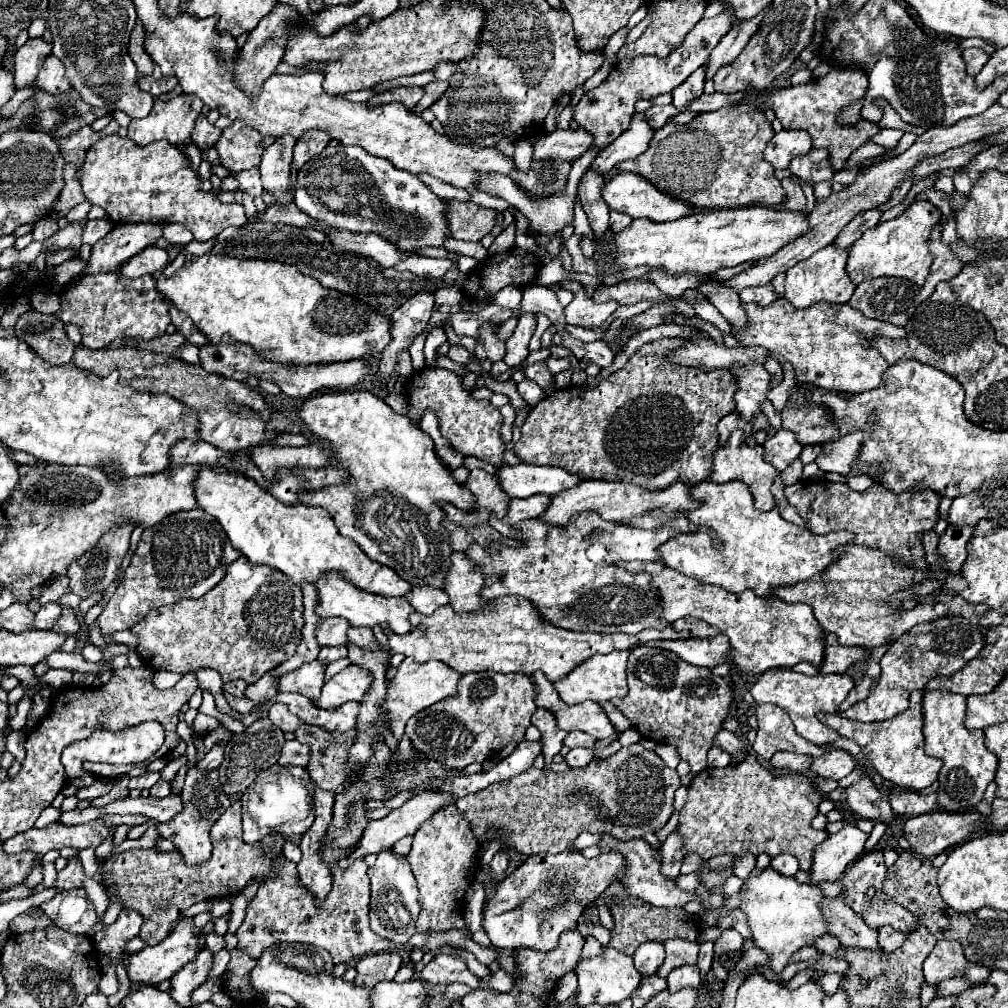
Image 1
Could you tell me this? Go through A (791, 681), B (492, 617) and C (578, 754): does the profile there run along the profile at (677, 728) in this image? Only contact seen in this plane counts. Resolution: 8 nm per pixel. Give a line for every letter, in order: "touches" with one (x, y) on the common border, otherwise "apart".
A: apart
B: touches (638, 646)
C: apart

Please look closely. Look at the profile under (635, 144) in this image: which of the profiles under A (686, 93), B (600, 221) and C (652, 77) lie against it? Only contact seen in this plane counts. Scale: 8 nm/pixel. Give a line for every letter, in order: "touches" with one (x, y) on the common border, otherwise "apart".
A: apart
B: touches (597, 171)
C: touches (621, 133)

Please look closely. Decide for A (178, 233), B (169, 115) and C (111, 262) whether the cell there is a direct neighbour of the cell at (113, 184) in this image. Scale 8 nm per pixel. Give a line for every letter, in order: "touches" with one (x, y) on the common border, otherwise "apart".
A: touches (182, 225)
B: touches (150, 142)
C: touches (139, 222)

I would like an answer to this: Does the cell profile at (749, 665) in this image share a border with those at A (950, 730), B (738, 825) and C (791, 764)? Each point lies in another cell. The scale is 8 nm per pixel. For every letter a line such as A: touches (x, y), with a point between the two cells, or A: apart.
A: apart
B: apart
C: apart

